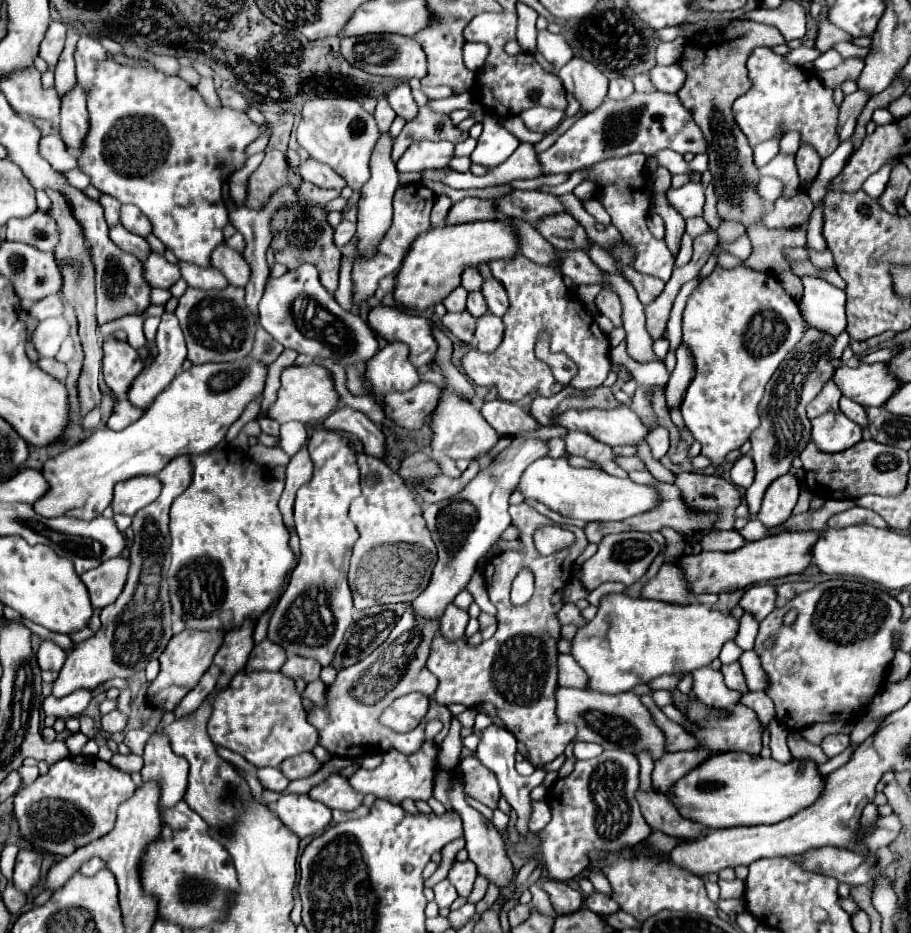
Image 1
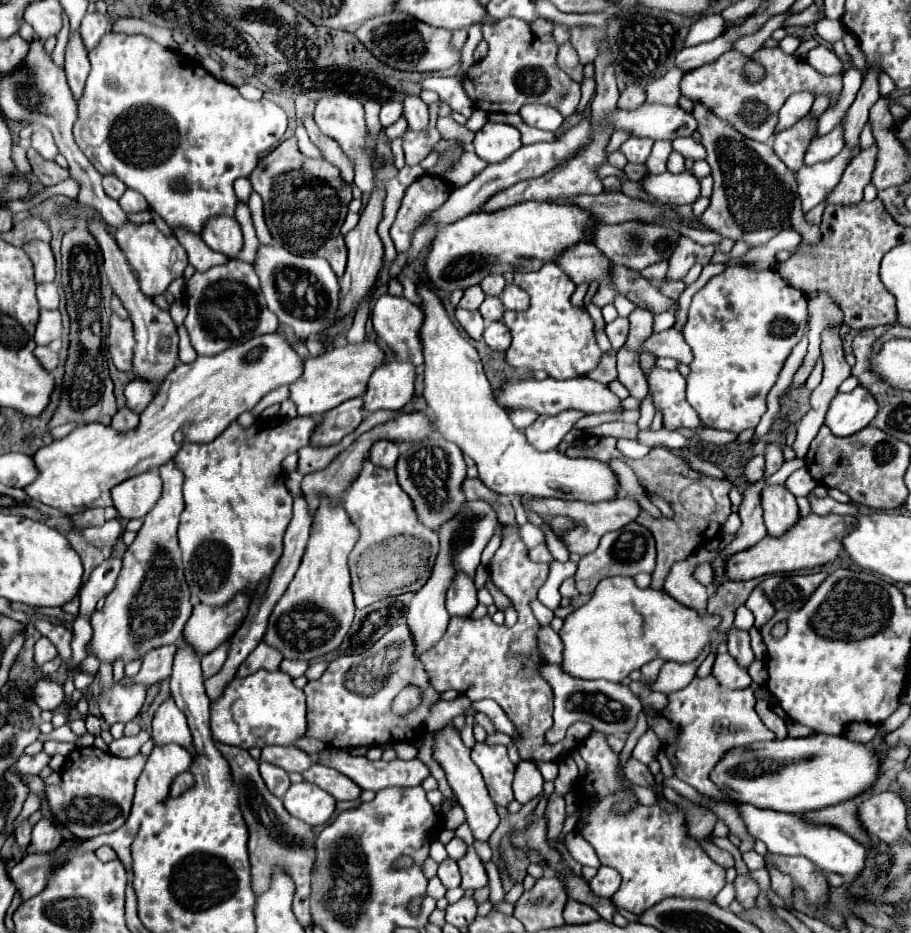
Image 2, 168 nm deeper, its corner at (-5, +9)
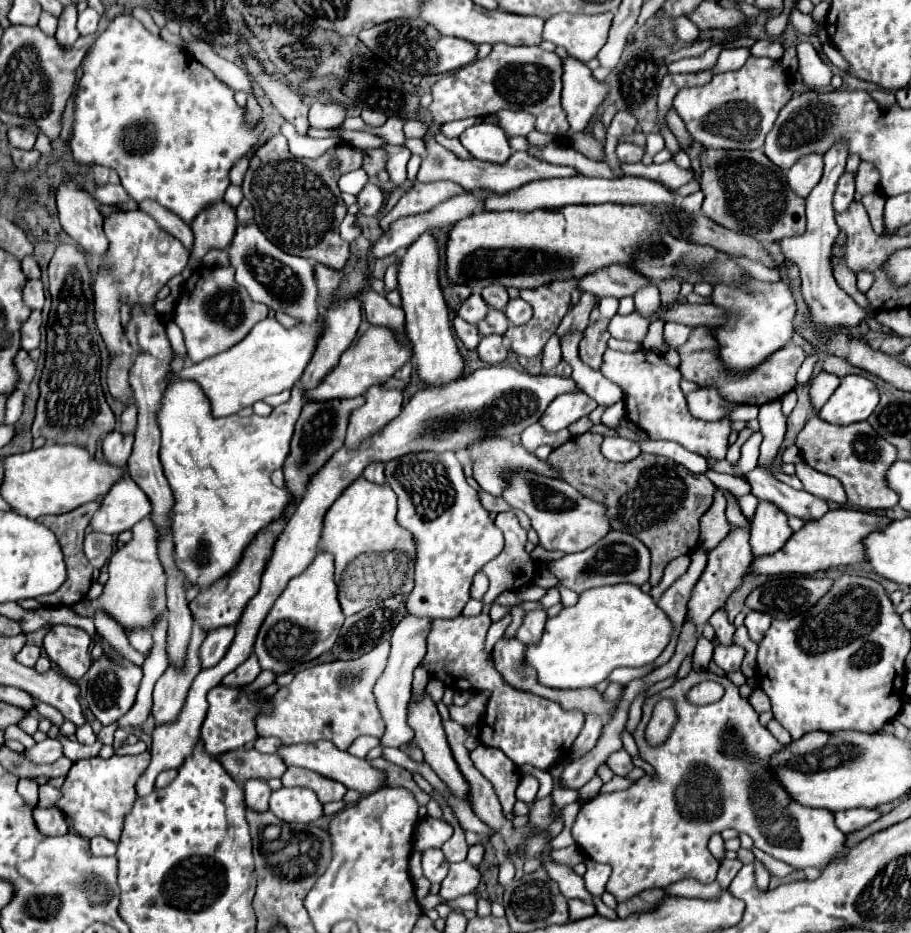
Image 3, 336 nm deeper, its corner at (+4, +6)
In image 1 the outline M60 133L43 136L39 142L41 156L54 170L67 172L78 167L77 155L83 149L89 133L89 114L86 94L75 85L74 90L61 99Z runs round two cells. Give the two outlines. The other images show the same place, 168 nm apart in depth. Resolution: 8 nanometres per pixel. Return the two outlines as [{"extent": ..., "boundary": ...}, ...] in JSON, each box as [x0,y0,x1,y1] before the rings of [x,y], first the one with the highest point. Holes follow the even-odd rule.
[{"extent":[60,85,89,157],"boundary":[[[75,85],[74,90],[61,99],[60,136],[71,154],[77,157],[83,149],[85,137],[89,133],[89,114],[86,94]]]},{"extent":[39,133,78,173],"boundary":[[[60,133],[43,136],[39,142],[39,150],[41,156],[49,162],[54,170],[62,173],[78,167],[77,157],[71,154],[61,139]]]}]

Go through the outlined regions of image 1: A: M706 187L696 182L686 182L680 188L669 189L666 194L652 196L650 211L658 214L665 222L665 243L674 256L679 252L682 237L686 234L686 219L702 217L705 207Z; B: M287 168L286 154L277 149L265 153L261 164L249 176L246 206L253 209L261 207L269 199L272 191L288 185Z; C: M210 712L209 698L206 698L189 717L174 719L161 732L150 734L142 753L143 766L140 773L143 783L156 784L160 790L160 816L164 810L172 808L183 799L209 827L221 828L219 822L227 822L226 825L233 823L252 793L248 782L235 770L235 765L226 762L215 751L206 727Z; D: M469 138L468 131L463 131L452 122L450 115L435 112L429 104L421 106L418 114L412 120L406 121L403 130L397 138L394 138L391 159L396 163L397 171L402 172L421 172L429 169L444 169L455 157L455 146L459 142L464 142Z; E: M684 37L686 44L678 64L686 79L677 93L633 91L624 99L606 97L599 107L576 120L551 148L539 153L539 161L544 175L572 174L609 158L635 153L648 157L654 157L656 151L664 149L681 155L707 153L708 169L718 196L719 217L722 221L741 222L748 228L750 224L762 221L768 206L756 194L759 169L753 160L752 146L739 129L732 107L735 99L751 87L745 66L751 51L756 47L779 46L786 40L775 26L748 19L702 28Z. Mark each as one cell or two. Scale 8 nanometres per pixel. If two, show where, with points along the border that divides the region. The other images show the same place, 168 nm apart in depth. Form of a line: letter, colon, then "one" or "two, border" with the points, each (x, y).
A: two, border (666, 194), (666, 199), (686, 218)
B: one
C: two, border (161, 732), (167, 736), (170, 748), (183, 757), (188, 765), (187, 784), (182, 798)
D: two, border (455, 144), (448, 140), (413, 141), (395, 162)
E: two, border (676, 93), (682, 105), (701, 130), (706, 142), (707, 152)

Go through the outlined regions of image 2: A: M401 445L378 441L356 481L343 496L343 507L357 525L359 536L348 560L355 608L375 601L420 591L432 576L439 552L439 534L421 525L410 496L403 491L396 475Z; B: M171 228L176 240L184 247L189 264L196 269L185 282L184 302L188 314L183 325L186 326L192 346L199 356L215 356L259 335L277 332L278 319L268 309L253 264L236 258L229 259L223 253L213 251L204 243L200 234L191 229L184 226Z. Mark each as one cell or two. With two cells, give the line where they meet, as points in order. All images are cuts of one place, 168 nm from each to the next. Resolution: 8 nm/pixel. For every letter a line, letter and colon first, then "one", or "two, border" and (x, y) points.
A: two, border (367, 459), (377, 466), (394, 469)
B: two, border (229, 260), (206, 270), (196, 271)

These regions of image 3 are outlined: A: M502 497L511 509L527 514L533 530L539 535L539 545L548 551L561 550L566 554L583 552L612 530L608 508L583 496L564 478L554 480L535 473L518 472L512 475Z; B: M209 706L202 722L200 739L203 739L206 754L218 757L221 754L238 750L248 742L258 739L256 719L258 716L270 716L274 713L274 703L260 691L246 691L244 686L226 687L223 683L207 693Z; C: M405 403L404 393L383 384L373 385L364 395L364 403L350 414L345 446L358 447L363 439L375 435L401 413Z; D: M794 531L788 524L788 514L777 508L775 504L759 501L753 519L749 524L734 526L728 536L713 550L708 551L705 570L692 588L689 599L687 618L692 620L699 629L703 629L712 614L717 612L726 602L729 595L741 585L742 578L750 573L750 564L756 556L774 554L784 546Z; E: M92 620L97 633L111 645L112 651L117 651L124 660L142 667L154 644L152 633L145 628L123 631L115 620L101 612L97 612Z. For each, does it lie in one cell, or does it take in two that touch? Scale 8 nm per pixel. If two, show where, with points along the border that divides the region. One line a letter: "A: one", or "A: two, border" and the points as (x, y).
A: one
B: one
C: one
D: two, border (749, 524), (750, 534), (748, 541), (754, 556)
E: two, border (126, 631), (128, 641), (145, 657)

